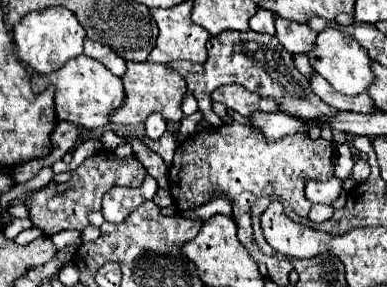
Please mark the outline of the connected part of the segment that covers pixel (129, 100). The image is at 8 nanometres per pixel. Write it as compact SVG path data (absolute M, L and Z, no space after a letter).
M126 62L126 72L122 76L124 82L124 104L120 108L116 108L110 114L110 124L118 126L118 124L138 124L144 122L148 114L152 112L160 112L166 120L172 122L180 122L182 120L182 98L186 94L186 82L182 80L182 76L178 76L176 72L168 70L164 64L150 64L150 62Z

